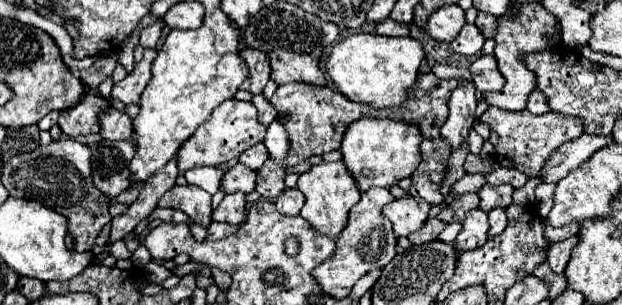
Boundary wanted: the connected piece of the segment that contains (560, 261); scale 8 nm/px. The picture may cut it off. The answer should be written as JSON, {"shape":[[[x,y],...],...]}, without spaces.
{"shape":[[[570,236],[558,244],[552,244],[550,246],[550,252],[548,252],[548,264],[550,268],[556,272],[556,274],[562,274],[566,270],[566,264],[570,260],[570,252],[572,248],[576,246],[578,242],[578,236]]]}

